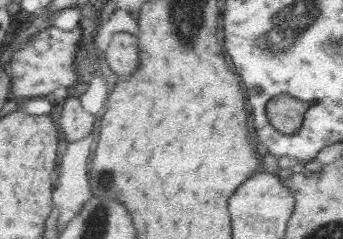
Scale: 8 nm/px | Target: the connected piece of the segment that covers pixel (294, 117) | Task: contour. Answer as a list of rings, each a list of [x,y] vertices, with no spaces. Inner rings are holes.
[[[277,94],[268,102],[266,115],[274,129],[290,136],[300,132],[306,110],[308,110],[308,102],[294,100],[287,94]]]

